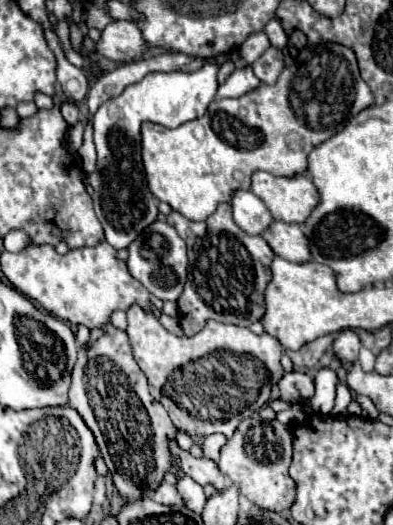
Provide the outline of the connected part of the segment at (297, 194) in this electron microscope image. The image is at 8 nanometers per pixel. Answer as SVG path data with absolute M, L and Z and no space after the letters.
M255 172L251 192L265 202L275 220L287 224L303 224L319 204L319 192L307 176L279 178L267 172Z

